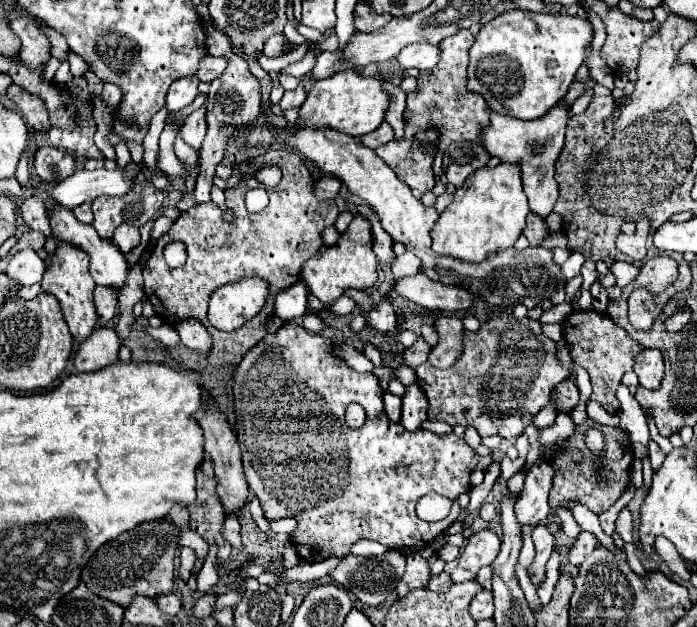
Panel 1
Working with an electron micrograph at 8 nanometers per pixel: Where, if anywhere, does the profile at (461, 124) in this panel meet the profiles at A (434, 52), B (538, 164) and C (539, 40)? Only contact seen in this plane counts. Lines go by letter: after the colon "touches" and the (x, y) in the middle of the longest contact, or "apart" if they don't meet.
A: touches (440, 54)
B: touches (483, 127)
C: touches (467, 77)

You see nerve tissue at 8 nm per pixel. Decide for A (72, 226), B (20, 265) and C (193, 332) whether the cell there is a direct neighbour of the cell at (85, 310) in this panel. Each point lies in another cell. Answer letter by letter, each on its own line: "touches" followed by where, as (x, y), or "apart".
A: touches (88, 257)
B: touches (44, 271)
C: apart

